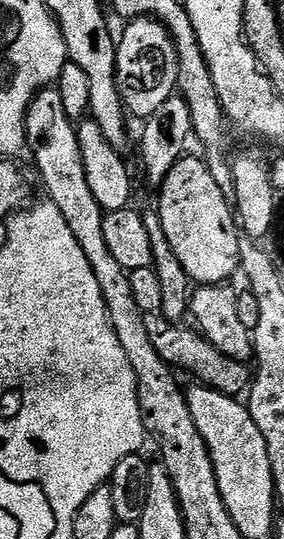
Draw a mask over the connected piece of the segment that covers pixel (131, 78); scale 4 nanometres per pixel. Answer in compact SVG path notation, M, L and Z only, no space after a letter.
M151 18L129 19L124 24L124 33L119 33L116 45L116 85L120 91L120 97L125 109L133 117L146 118L162 106L177 91L179 60L175 52L175 44L171 40L166 26Z

